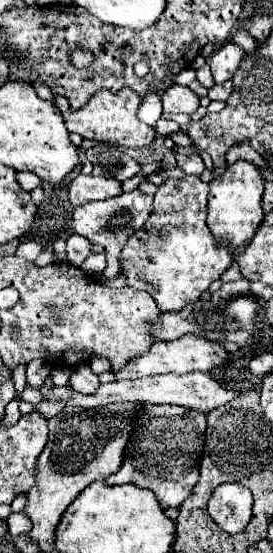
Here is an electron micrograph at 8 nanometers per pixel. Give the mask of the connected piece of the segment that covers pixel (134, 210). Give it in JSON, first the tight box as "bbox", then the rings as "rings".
{"bbox":[70,190,152,260],"rings":[[[134,190],[128,194],[120,194],[118,198],[112,198],[112,200],[86,202],[82,206],[76,206],[74,214],[72,214],[70,232],[88,238],[94,244],[104,246],[108,260],[118,260],[122,246],[128,242],[128,238],[134,234],[134,230],[138,230],[148,220],[150,212],[152,212],[152,196],[148,196],[140,190]]]}

